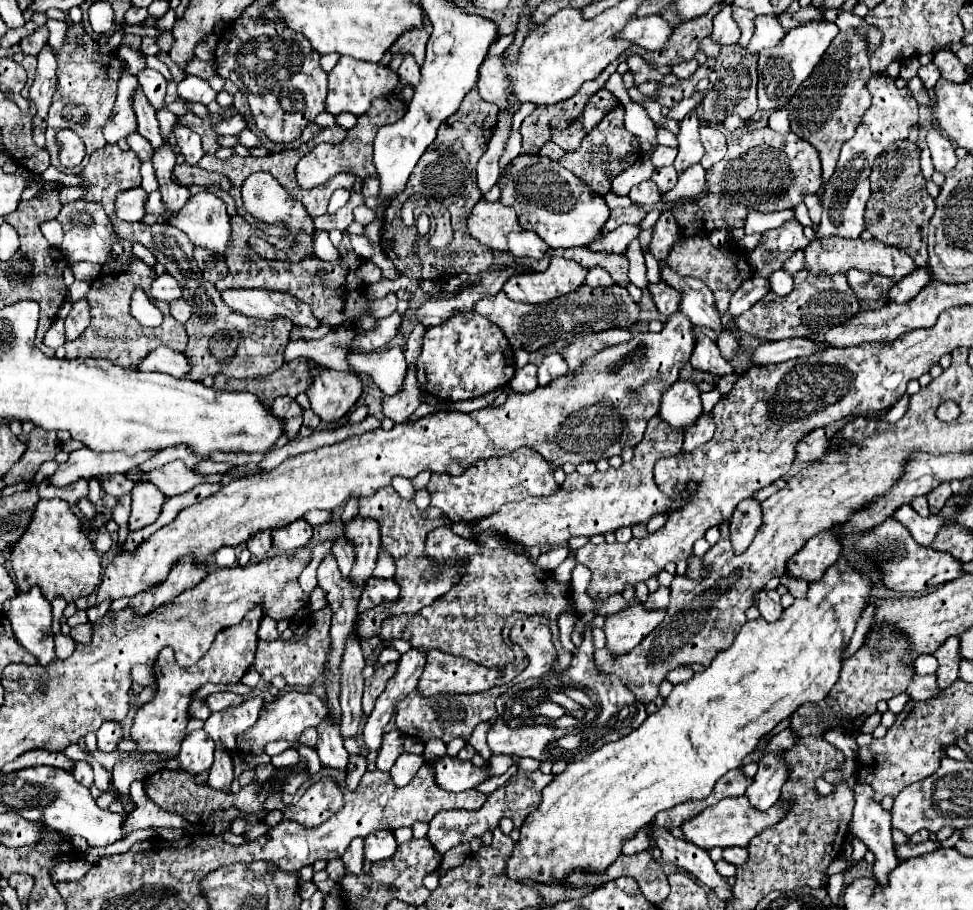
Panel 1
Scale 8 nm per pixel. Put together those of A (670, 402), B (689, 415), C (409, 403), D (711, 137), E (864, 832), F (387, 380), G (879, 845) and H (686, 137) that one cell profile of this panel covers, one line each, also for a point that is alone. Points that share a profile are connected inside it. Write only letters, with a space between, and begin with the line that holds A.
A B
C
D
E G
F
H

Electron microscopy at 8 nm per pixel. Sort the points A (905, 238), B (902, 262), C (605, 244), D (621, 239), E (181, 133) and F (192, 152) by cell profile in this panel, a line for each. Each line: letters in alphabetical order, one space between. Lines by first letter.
A
B
C D
E F

